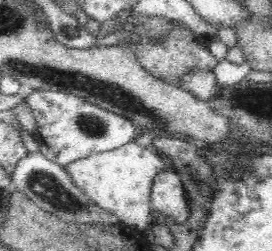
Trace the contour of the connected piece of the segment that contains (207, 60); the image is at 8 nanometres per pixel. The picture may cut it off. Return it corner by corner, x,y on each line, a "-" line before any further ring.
173,21
173,29
170,29
169,33
159,43
152,43
148,39
142,41
135,52
135,56
137,56
137,61
142,65
142,68
152,76
170,84
180,85
178,80
182,78
182,74
186,74
190,70
213,71
218,64
218,60
208,49
208,42
209,40
205,36
197,35
184,23

